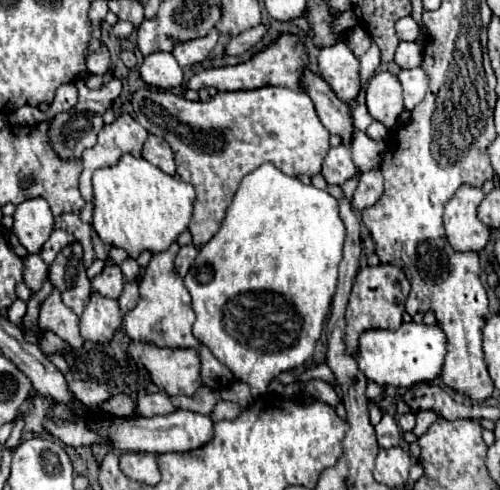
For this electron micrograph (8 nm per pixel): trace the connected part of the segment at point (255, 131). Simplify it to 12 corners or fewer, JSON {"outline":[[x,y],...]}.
{"outline":[[144,87],[136,121],[196,189],[196,247],[244,175],[320,173],[330,133],[286,87],[206,103]]}

